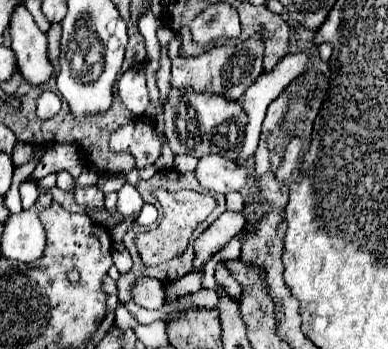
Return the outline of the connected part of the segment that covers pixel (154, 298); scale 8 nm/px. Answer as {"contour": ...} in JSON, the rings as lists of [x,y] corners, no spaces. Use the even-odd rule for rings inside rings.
{"contour":[[[142,277],[134,279],[134,287],[130,289],[132,301],[146,309],[160,309],[164,305],[164,283],[158,279]]]}

